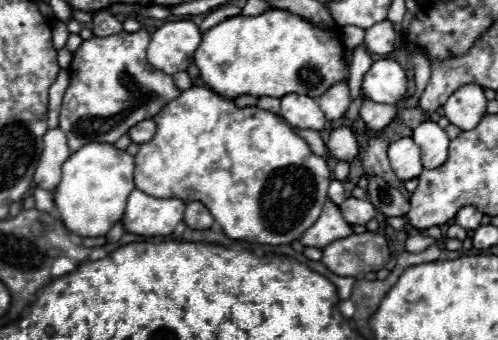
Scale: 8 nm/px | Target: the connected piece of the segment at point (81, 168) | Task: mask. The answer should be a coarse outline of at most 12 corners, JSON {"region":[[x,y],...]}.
{"region":[[86,144],[54,190],[64,226],[106,236],[134,190],[134,156]]}

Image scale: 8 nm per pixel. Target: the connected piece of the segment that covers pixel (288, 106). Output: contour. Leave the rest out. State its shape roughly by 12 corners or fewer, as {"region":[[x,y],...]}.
{"region":[[286,94],[280,116],[290,126],[318,132],[324,112],[310,96]]}

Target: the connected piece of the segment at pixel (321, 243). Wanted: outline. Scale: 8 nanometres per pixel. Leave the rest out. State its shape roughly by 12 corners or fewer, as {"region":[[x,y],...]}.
{"region":[[326,200],[320,218],[302,234],[302,244],[322,250],[346,238],[350,224]]}

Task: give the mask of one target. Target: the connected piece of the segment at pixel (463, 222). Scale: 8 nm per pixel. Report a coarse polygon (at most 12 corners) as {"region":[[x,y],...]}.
{"region":[[474,206],[460,208],[454,222],[468,232],[480,226],[482,214]]}

